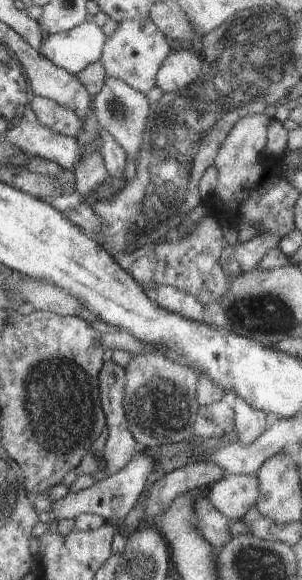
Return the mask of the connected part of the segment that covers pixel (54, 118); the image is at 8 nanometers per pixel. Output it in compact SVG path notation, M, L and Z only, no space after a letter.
M39 95L34 96L31 106L41 124L59 134L76 138L81 121L69 107Z

